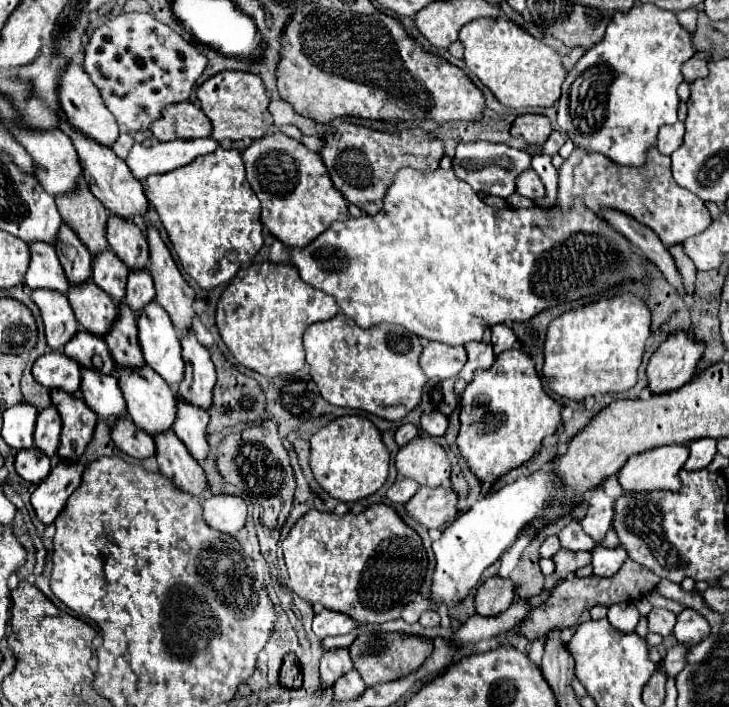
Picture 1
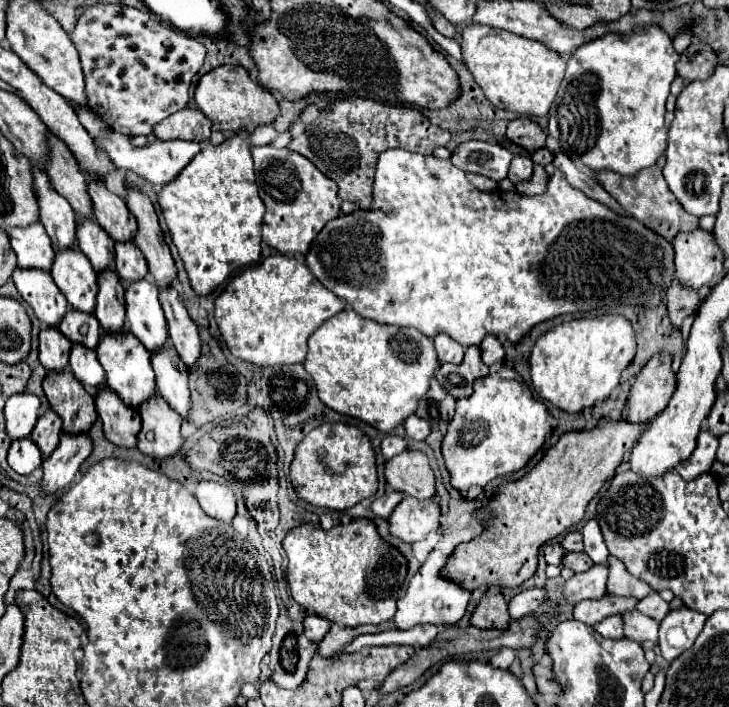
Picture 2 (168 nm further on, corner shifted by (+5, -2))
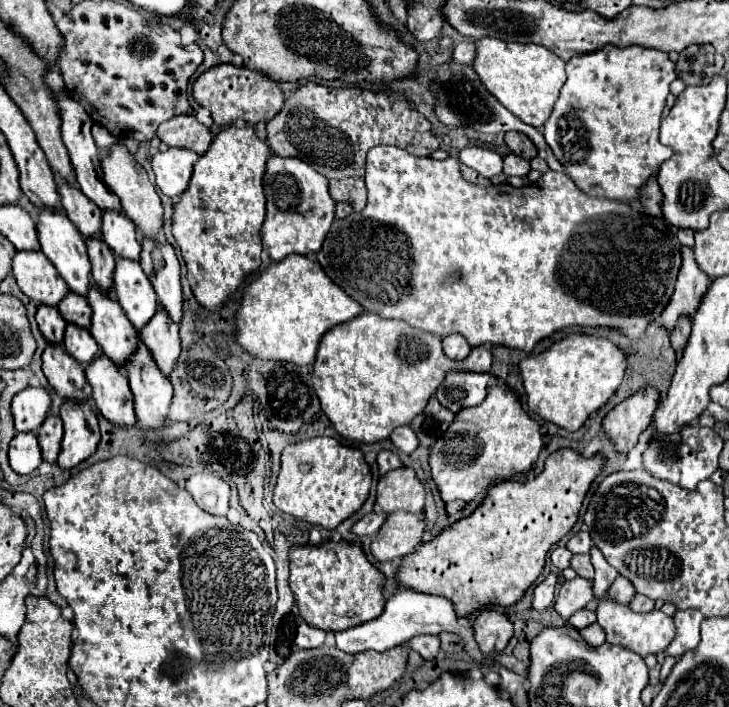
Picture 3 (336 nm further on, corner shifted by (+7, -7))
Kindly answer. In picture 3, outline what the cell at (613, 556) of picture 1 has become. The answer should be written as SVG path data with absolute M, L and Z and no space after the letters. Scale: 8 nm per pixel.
M576 576L574 580L566 580L558 590L554 610L568 620L576 610L582 610L590 600L594 600L594 582Z

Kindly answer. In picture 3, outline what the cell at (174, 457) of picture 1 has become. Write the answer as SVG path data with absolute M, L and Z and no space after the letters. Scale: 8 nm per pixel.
M140 344L126 366L126 376L134 394L134 410L142 430L164 430L170 412L172 384L156 368L150 352Z

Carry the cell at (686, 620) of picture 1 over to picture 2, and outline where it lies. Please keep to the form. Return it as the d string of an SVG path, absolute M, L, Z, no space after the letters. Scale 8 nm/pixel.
M688 607L672 609L660 623L658 645L666 661L674 661L680 653L690 649L704 627L706 615Z

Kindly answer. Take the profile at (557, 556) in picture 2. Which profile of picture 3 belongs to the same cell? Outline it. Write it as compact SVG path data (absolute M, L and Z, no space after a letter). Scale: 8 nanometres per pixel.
M564 546L554 548L552 554L550 554L550 560L552 560L552 564L554 564L558 570L568 568L568 566L570 566L570 558L572 558L572 552L568 552Z

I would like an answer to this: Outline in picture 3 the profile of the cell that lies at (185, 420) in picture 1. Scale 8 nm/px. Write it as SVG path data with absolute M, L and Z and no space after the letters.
M158 310L156 316L140 330L140 340L152 354L158 370L170 378L170 372L174 370L174 364L178 362L182 350L178 326L168 318L164 310Z

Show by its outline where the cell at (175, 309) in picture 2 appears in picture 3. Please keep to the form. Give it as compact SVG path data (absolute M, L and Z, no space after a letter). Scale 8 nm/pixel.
M142 240L140 264L158 294L160 306L168 312L170 320L180 324L182 288L180 288L180 264L174 254L174 248L168 242Z

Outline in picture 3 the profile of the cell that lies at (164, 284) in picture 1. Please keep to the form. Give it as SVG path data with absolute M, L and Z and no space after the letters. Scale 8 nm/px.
M116 144L104 158L102 158L102 170L104 170L104 182L110 186L110 190L120 198L124 214L134 222L140 236L158 240L162 230L162 204L160 198L150 184L146 172L142 166L134 160L134 156L128 154L128 150L122 144Z

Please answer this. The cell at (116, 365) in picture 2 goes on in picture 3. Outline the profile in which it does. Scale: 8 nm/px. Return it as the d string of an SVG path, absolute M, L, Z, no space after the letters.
M96 286L90 288L88 304L92 306L92 326L90 334L100 346L102 356L116 364L116 368L126 368L130 356L138 350L138 332L126 320L118 300L100 292Z

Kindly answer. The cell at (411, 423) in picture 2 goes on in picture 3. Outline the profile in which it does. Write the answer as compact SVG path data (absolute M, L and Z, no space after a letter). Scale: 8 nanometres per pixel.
M404 424L404 426L398 426L392 434L390 434L392 442L396 444L398 450L406 452L406 454L412 454L416 448L418 448L418 438L416 438L416 432L410 424Z

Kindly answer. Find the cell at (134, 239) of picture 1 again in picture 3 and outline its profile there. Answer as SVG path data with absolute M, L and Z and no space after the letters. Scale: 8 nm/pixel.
M54 66L48 70L46 74L46 84L50 86L50 90L56 94L58 98L58 106L60 106L60 118L62 118L62 140L64 140L64 146L68 148L68 154L70 154L70 160L74 164L74 170L76 170L76 176L78 176L78 186L80 190L94 202L98 204L100 210L122 210L120 206L120 200L118 196L114 196L114 192L110 192L110 188L106 188L106 182L102 180L102 166L100 166L100 156L98 156L98 148L92 140L92 134L90 134L90 126L94 124L90 120L90 116L86 114L86 110L74 102L72 98L66 98L62 96L64 90L64 80L60 76L60 70Z

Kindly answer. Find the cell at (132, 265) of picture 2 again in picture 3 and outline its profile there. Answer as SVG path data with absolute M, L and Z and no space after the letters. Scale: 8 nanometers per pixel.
M124 212L102 214L102 240L110 246L116 256L140 262L140 242L136 238L136 226L126 218Z

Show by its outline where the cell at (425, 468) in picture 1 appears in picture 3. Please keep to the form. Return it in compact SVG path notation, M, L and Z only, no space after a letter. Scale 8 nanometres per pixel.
M402 466L390 470L378 482L376 502L388 514L396 510L408 510L420 514L424 510L424 500L426 500L426 488L412 468Z

